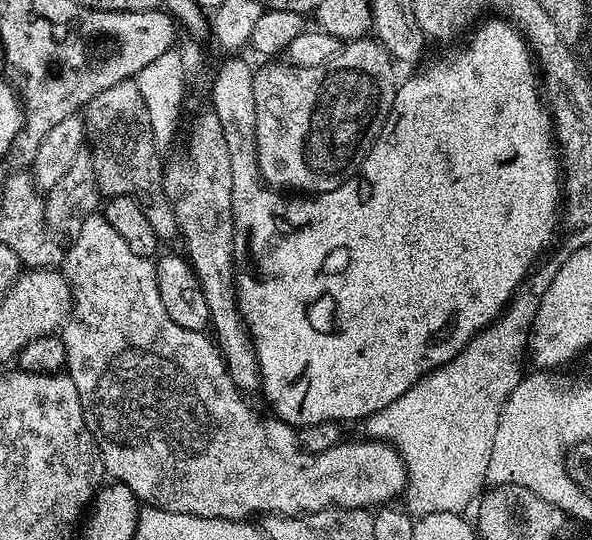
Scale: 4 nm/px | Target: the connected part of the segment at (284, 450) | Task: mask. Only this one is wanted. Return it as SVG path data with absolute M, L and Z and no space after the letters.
M94 215L83 223L83 227L72 238L70 249L63 253L63 272L69 280L69 286L73 292L72 319L66 321L65 328L60 330L59 336L65 348L65 369L69 378L75 383L79 391L79 399L83 403L83 415L87 427L97 440L97 446L101 452L101 458L105 464L105 472L113 481L122 481L137 496L138 502L154 509L163 511L175 511L183 515L199 515L207 519L223 519L224 521L248 522L258 515L278 513L284 517L298 517L304 513L314 513L340 507L342 509L367 509L384 506L402 496L405 491L405 464L400 453L392 445L372 439L360 439L361 441L342 440L340 445L331 447L322 453L308 453L297 441L294 426L286 425L280 420L265 424L249 410L249 405L244 401L242 390L231 379L231 375L225 366L225 360L221 358L221 350L217 348L217 342L212 336L204 332L196 333L187 331L187 327L179 327L167 315L163 308L163 299L159 299L159 287L157 286L157 267L150 258L137 257L123 243L119 231L107 223L104 215Z

